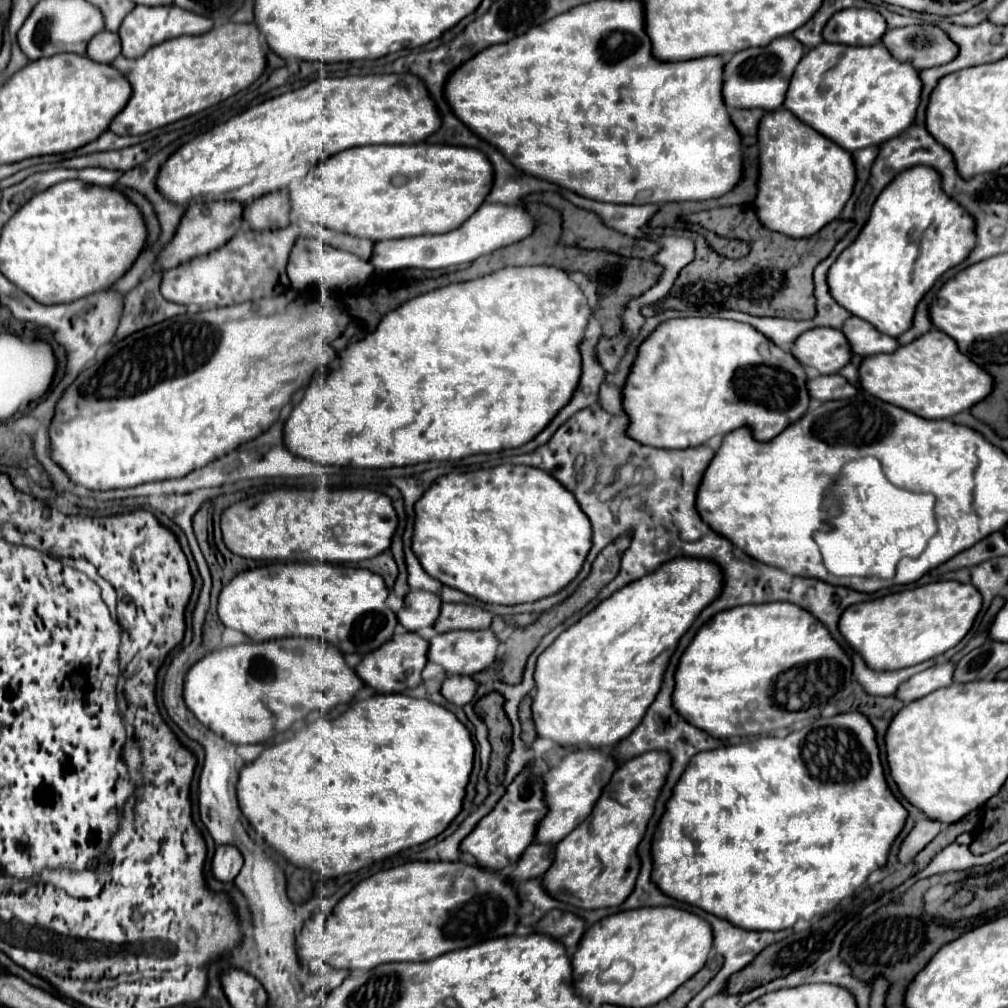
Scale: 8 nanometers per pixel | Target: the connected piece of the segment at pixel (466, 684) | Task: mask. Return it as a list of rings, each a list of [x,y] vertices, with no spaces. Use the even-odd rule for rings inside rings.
[[[448,675],[442,683],[444,699],[458,707],[470,703],[474,693],[476,693],[476,683],[469,676]]]

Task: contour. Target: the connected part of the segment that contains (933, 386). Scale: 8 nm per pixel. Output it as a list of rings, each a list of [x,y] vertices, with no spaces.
[[[936,329],[898,347],[894,353],[878,353],[864,357],[858,369],[862,391],[898,405],[922,419],[950,419],[970,409],[992,391],[992,377],[964,357],[946,333]]]

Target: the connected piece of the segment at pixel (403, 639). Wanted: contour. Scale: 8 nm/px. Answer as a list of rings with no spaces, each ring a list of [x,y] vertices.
[[[410,631],[398,633],[380,649],[376,649],[374,653],[368,653],[358,663],[356,673],[364,681],[364,685],[374,689],[376,693],[402,693],[422,683],[422,669],[428,661],[426,653],[428,653],[428,641],[424,641],[418,633],[410,633]]]

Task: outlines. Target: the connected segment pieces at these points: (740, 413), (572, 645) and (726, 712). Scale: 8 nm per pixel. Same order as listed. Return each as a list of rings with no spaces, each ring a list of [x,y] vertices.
[[[690,317],[690,319],[668,319],[662,321],[638,347],[638,355],[634,359],[634,365],[626,377],[624,389],[622,389],[622,409],[628,415],[628,429],[626,435],[642,445],[650,445],[650,447],[660,447],[660,449],[686,449],[686,447],[698,447],[708,443],[712,437],[722,437],[734,429],[740,427],[748,427],[752,431],[752,437],[756,441],[770,441],[776,435],[780,435],[790,423],[798,421],[806,407],[810,403],[810,395],[806,391],[806,373],[804,367],[788,353],[782,351],[780,347],[776,349],[776,345],[766,339],[762,333],[758,333],[756,329],[752,329],[746,323],[738,323],[738,321],[726,321],[726,319],[712,319],[712,317]]]
[[[680,557],[616,591],[592,613],[560,633],[538,657],[534,669],[536,695],[532,699],[532,721],[538,737],[552,739],[560,747],[576,749],[608,749],[618,745],[622,737],[628,737],[660,691],[664,669],[680,637],[688,631],[698,613],[718,597],[720,589],[722,573],[714,563]]]
[[[762,603],[762,605],[742,605],[742,607],[734,607],[730,611],[722,611],[720,615],[714,615],[710,621],[706,621],[700,631],[696,633],[696,637],[692,639],[692,643],[686,647],[686,651],[680,657],[678,669],[674,673],[674,711],[682,717],[686,717],[686,721],[690,721],[690,725],[698,727],[698,729],[706,729],[712,737],[718,739],[726,739],[726,737],[748,737],[748,735],[756,735],[756,733],[766,733],[772,729],[780,729],[780,727],[790,727],[796,721],[804,721],[806,717],[818,717],[818,709],[822,709],[828,701],[836,701],[840,703],[850,691],[852,691],[852,661],[850,657],[842,651],[842,647],[830,637],[828,629],[816,621],[816,617],[812,617],[808,611],[800,609],[794,603]]]

